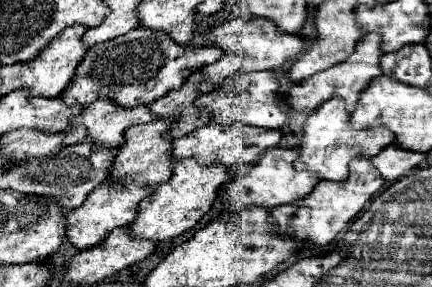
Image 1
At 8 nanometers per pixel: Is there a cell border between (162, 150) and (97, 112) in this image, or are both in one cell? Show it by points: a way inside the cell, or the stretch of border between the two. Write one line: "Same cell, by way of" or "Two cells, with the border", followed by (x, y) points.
Two cells, with the border (119, 148), (123, 145), (123, 142), (125, 142), (125, 132), (131, 126), (150, 123), (150, 121), (155, 121), (159, 118)

